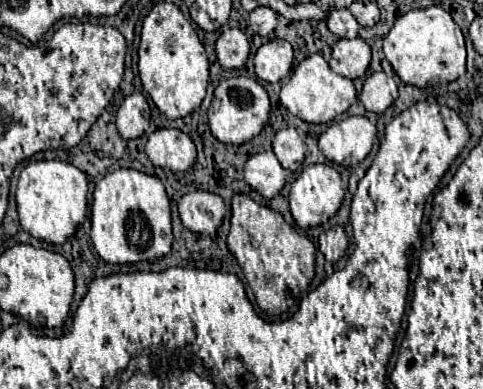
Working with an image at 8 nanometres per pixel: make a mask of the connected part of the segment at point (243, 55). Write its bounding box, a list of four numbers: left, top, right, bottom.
[215,29,249,69]

